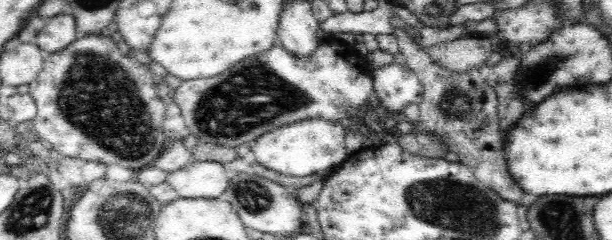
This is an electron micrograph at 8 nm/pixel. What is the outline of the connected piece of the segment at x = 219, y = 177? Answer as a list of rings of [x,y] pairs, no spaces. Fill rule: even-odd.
[[[203,161],[168,173],[166,181],[183,199],[217,199],[227,189],[230,178],[223,164]]]

